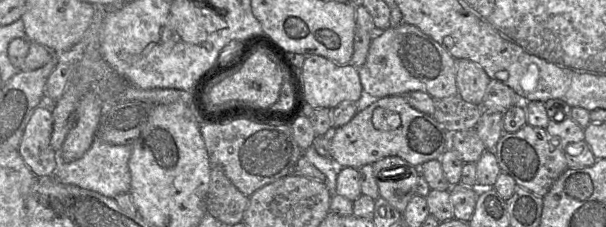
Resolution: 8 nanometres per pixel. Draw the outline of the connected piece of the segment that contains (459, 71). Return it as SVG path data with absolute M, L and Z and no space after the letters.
M455 59L457 95L466 103L481 106L490 78L484 69L468 59Z

